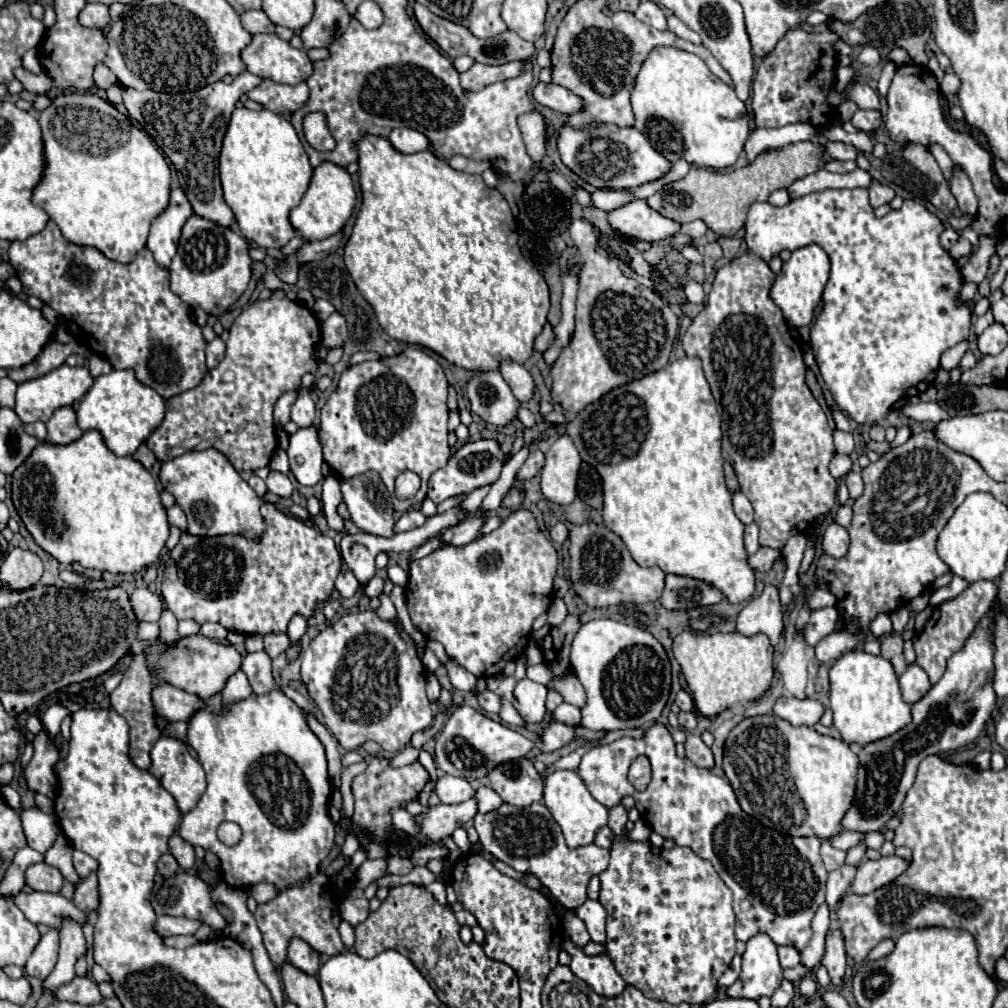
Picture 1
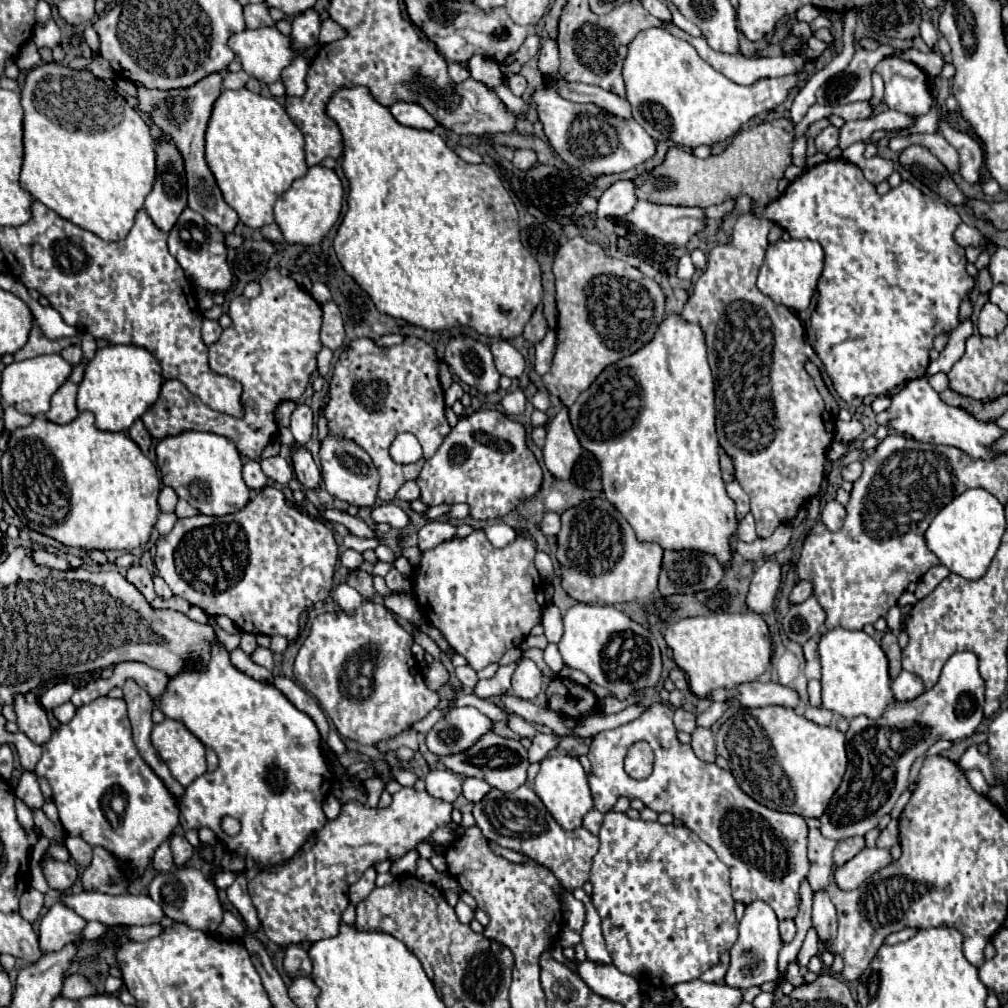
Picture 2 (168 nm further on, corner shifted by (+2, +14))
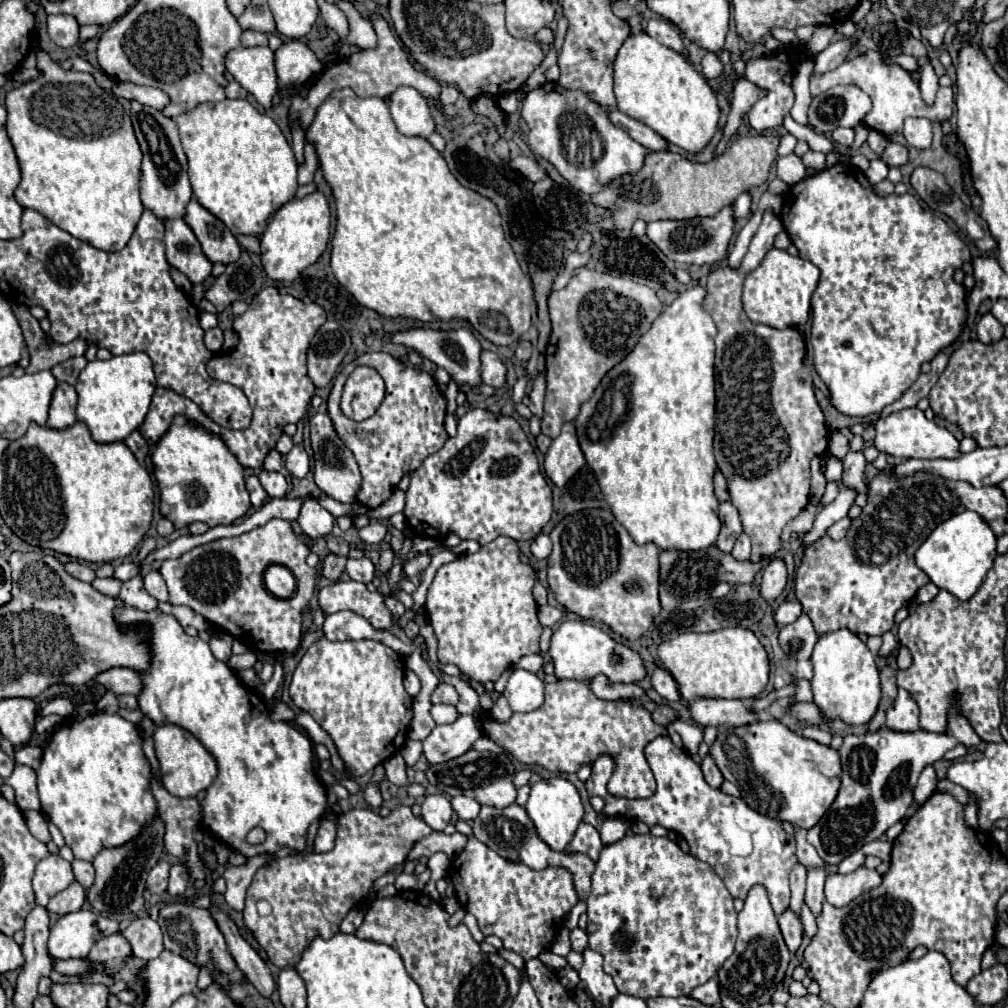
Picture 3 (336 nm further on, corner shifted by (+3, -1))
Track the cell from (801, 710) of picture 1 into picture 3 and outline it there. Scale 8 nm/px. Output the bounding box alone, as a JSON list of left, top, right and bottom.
[687,698,757,726]

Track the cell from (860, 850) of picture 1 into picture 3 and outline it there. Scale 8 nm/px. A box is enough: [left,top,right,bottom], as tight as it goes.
[807,712,981,866]

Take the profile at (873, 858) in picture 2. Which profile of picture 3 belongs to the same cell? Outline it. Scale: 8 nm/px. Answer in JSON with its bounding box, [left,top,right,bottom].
[825,868,881,908]

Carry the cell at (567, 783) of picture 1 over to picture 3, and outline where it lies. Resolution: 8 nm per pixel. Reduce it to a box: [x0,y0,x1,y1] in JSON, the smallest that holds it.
[525,776,583,852]

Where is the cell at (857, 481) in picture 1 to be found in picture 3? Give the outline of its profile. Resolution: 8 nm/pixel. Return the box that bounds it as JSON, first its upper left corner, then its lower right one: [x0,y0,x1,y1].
[843,450,867,494]

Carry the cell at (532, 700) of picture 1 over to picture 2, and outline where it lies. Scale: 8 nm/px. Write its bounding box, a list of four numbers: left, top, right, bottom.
[512,659,542,699]

